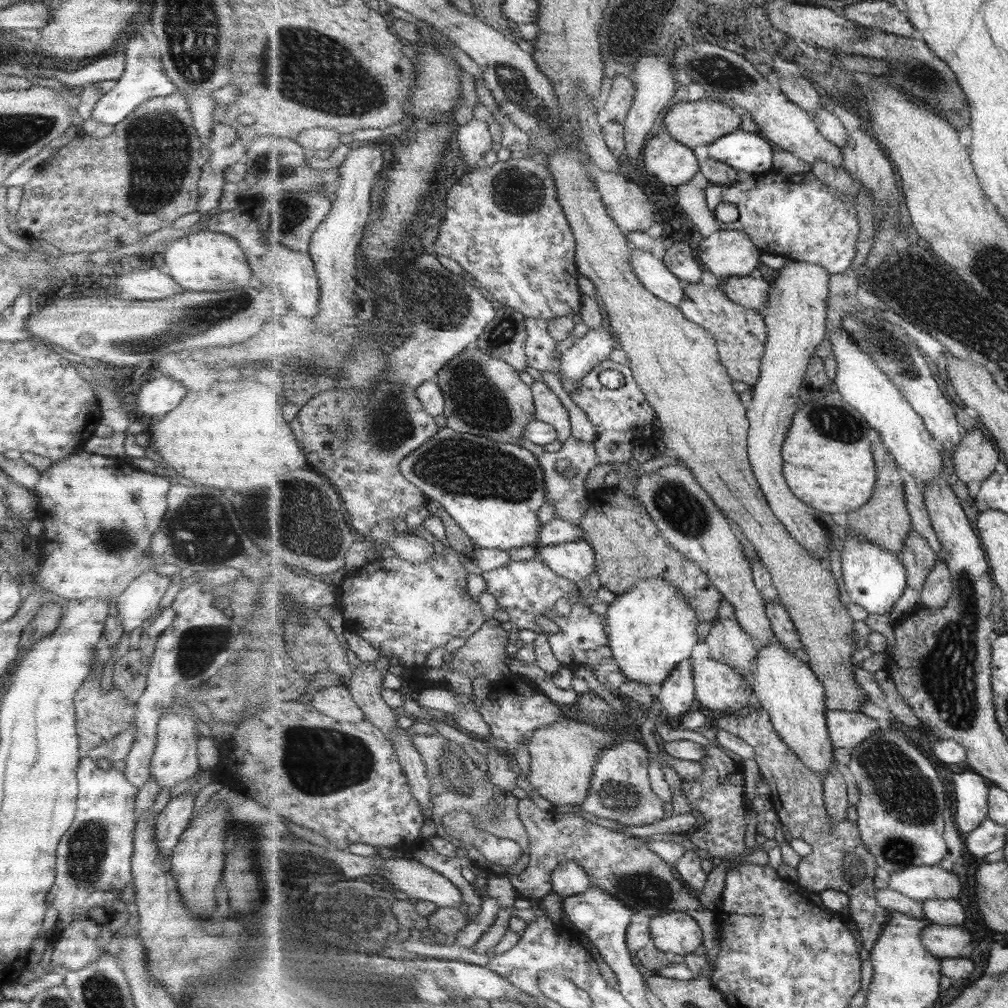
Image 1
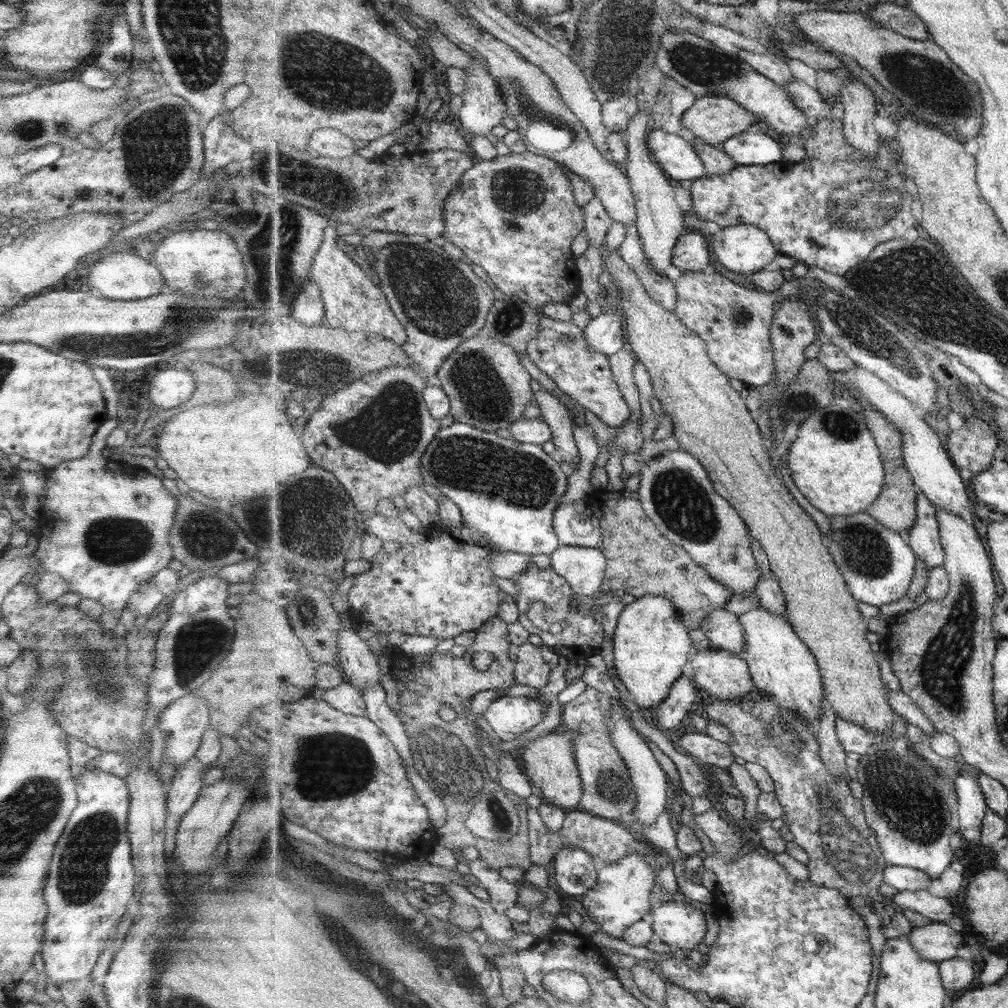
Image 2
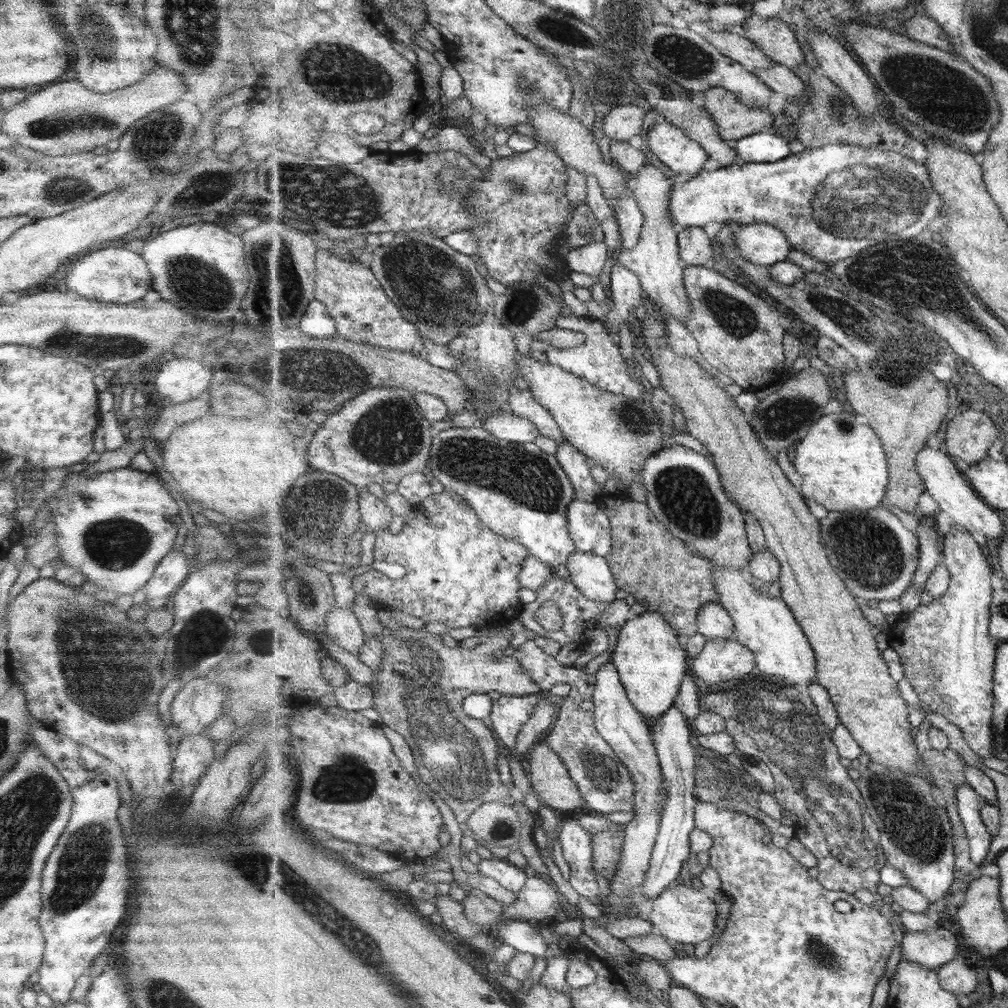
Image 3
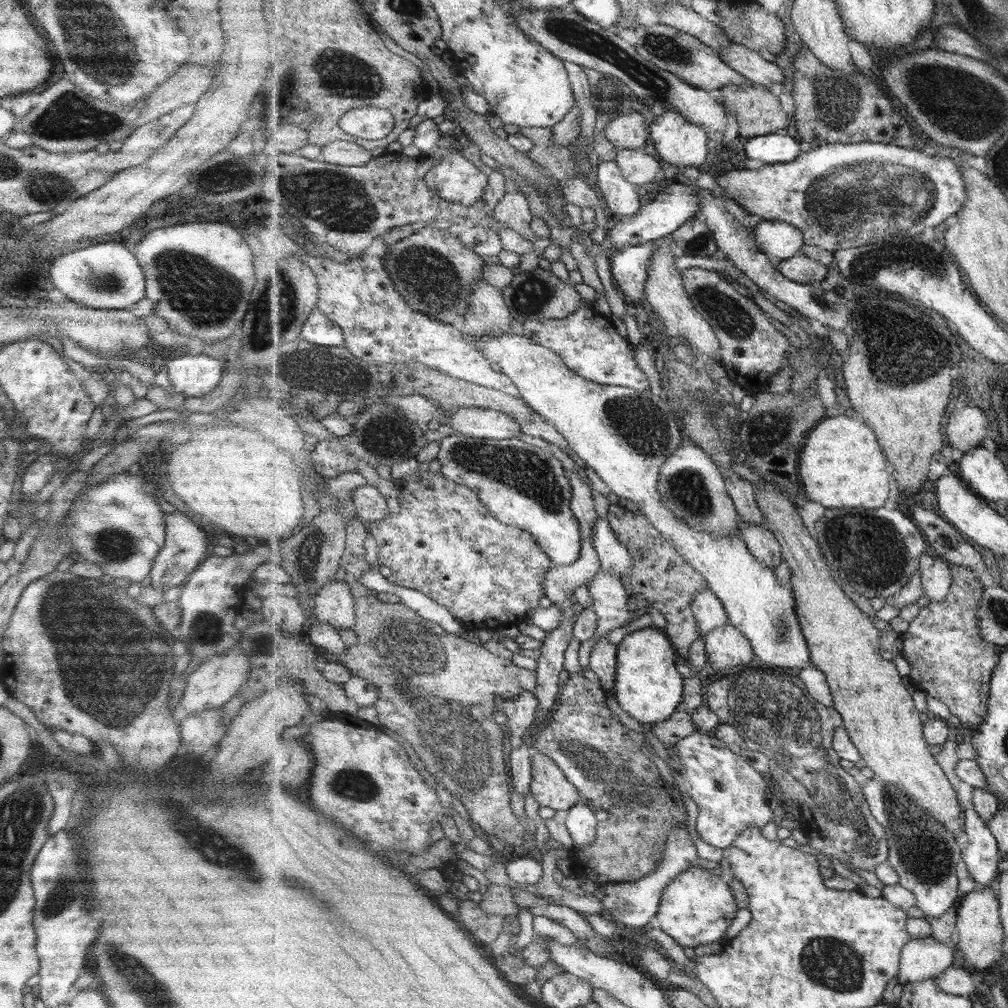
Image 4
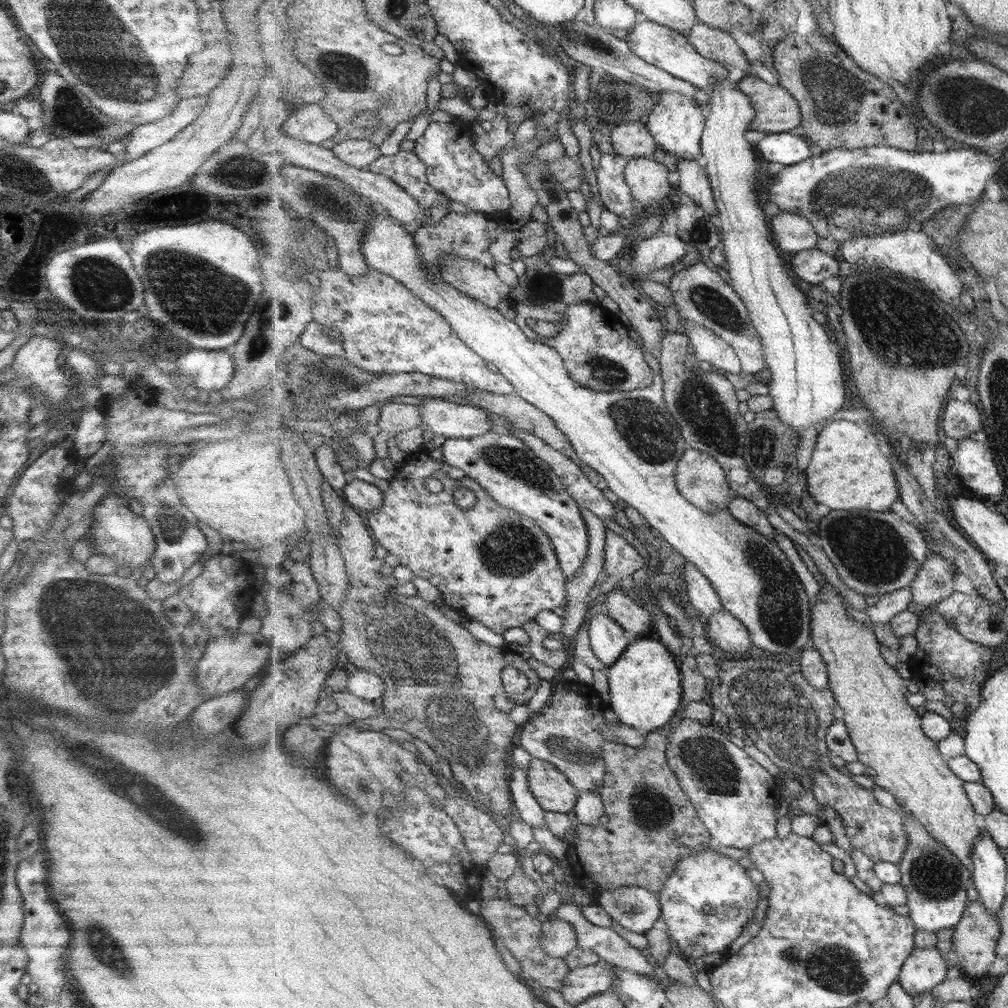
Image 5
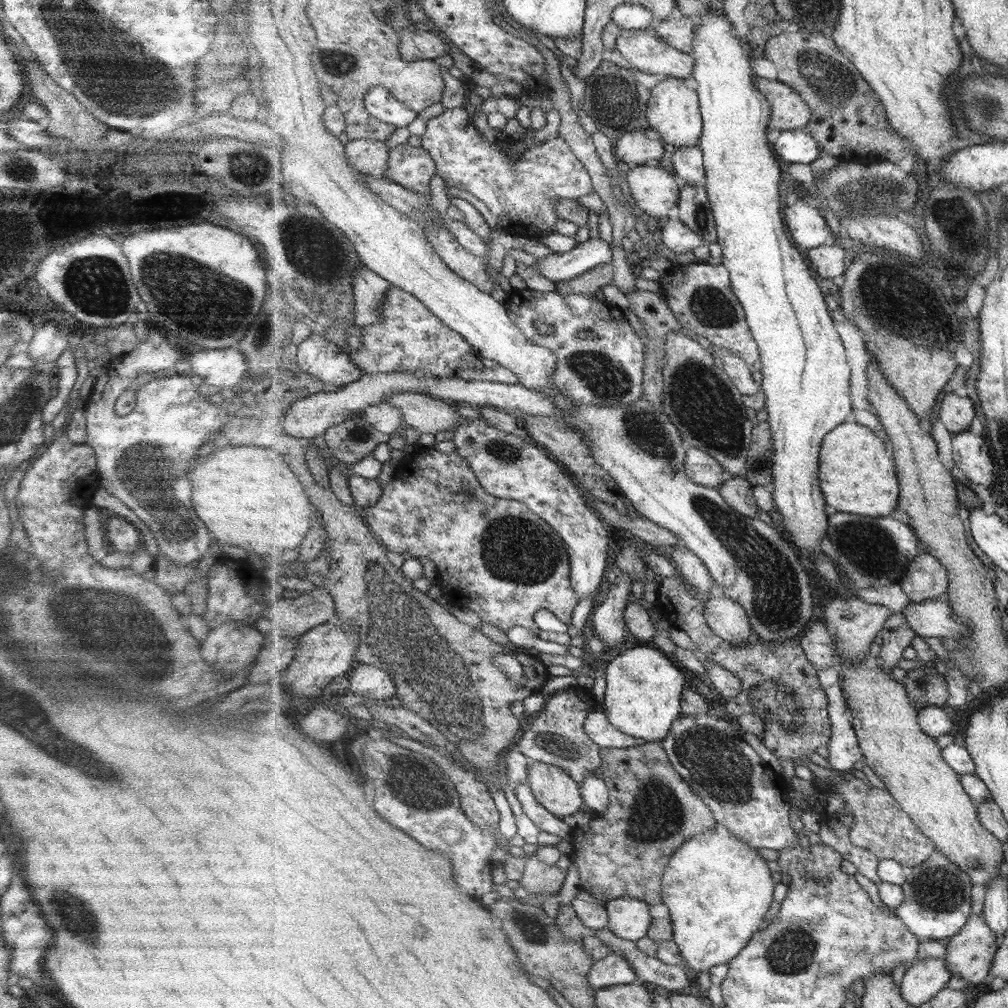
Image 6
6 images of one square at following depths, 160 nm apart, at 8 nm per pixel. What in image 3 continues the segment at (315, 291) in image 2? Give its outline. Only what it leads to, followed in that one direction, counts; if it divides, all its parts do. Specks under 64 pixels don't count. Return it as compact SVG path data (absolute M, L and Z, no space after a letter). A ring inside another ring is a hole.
M316 299L309 304L309 308L304 312L300 327L302 331L316 339L324 339L339 334L336 322L329 314L328 308Z

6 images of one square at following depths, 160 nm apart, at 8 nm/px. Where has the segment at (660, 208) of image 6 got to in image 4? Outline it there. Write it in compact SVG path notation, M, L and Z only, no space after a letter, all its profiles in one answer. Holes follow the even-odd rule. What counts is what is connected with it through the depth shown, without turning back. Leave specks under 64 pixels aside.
M643 149L617 150L615 163L619 165L624 178L631 184L649 184L659 177L657 172L661 170L661 162L656 156L647 154Z

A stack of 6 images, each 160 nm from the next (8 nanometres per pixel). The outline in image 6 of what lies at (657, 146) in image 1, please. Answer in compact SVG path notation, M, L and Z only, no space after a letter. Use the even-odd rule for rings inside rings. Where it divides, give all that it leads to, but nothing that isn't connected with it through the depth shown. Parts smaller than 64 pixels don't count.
M669 76L659 81L652 88L652 97L649 99L647 118L655 135L662 138L674 148L697 147L702 138L704 120L700 98L697 90L685 86L684 78Z

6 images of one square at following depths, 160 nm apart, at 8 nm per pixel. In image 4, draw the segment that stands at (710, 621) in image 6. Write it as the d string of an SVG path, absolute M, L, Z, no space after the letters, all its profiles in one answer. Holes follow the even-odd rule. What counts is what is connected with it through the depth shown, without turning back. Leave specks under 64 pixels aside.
M727 623L726 627L715 629L703 636L703 640L710 659L709 672L739 669L741 665L747 667L755 660L751 642L733 624Z

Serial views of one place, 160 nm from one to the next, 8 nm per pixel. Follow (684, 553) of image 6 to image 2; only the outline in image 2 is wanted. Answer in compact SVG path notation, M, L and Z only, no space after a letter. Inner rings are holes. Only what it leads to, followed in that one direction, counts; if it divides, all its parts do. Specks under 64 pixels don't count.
M728 608L714 610L704 620L702 630L715 649L735 652L739 655L747 647L746 633L742 621L737 614L731 612Z

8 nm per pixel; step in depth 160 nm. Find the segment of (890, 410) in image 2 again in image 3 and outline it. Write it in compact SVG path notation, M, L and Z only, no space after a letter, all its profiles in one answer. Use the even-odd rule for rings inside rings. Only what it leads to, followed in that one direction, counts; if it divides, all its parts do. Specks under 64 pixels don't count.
M933 441L922 448L918 454L918 471L926 484L926 491L939 504L939 509L946 512L957 526L968 530L971 534L980 533L987 539L1004 538L1003 520L995 508L979 496L965 474L957 468L954 458L946 451L941 452Z

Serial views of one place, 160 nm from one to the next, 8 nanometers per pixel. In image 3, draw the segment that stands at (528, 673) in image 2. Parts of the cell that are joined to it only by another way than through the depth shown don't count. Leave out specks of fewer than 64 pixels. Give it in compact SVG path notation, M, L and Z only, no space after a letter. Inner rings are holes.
M526 640L516 649L513 656L529 670L543 691L549 691L561 682L571 686L567 699L558 707L554 727L542 741L562 756L570 776L579 785L585 806L604 816L613 812L634 810L636 786L631 777L631 770L623 765L618 753L602 737L595 724L595 692L598 678L549 656L534 640Z

